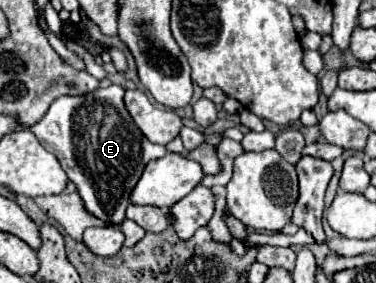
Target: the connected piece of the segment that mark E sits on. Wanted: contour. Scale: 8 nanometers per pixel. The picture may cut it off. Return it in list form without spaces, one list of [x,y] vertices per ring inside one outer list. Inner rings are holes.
[[[111,84],[85,96],[61,96],[51,104],[41,122],[29,126],[39,142],[59,158],[69,180],[77,186],[85,208],[111,224],[125,220],[131,190],[139,182],[147,162],[167,154],[165,146],[149,142],[135,126],[123,104],[123,94],[121,86]]]

